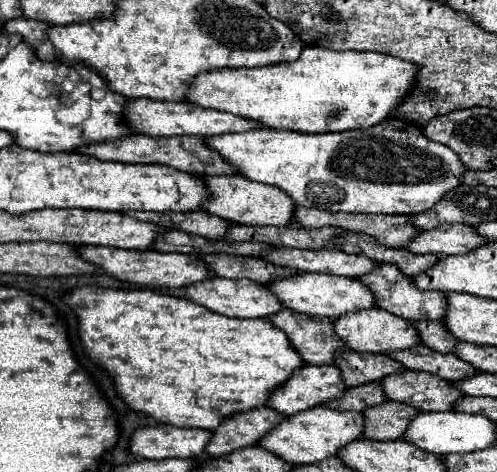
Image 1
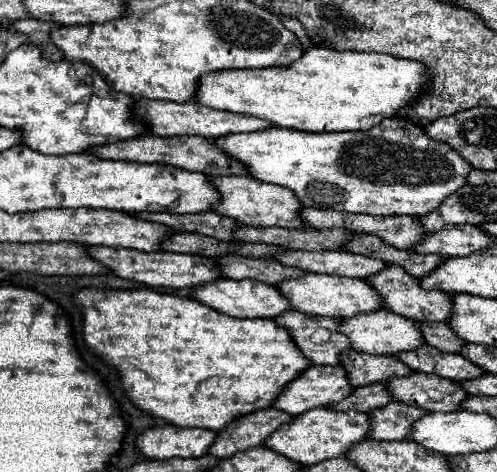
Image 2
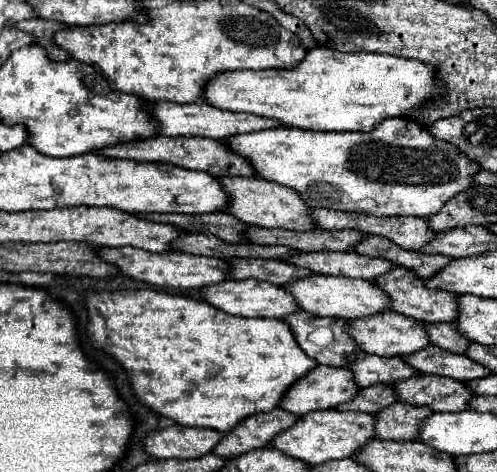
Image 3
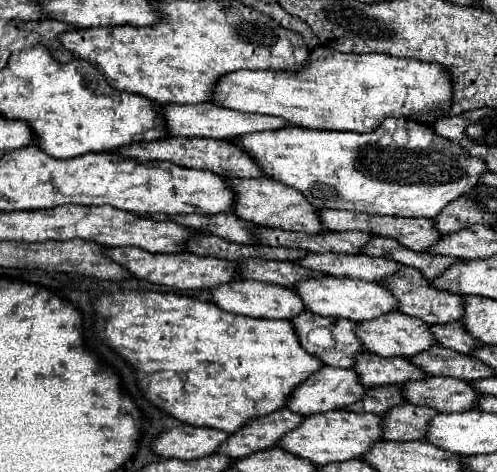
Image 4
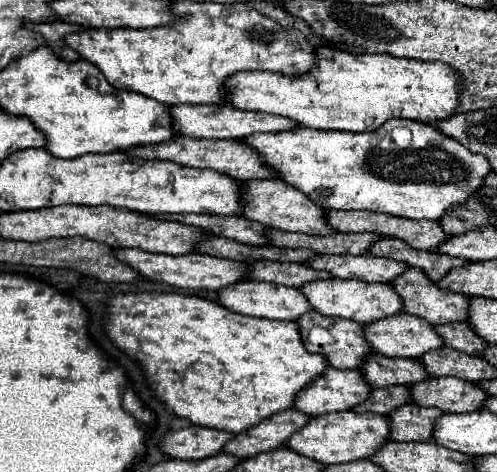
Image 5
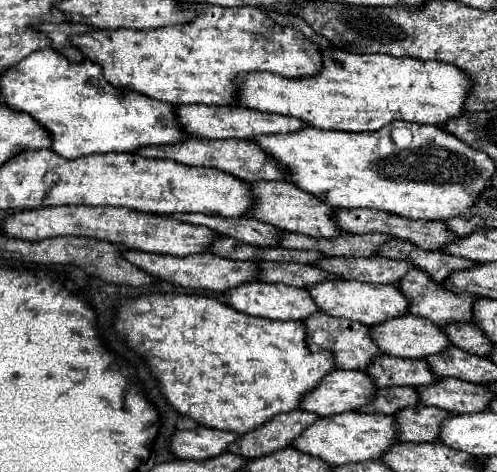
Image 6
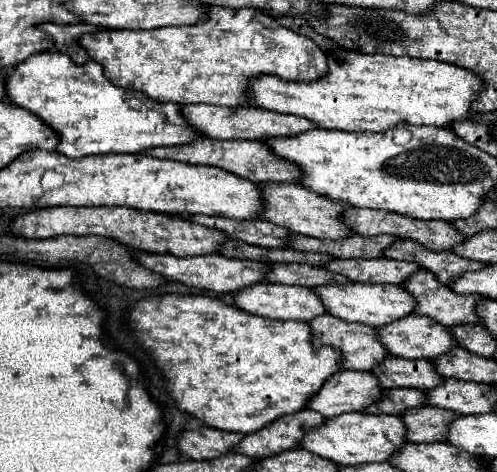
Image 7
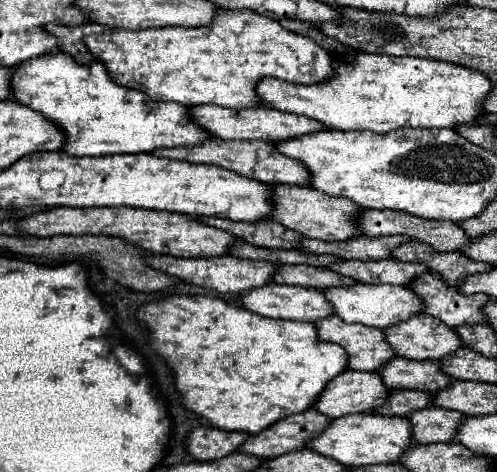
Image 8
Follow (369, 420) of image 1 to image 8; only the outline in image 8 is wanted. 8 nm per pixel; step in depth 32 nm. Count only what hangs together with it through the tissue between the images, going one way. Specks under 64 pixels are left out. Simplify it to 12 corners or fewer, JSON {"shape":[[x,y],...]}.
{"shape":[[426,408],[406,416],[418,444],[452,442],[464,414]]}

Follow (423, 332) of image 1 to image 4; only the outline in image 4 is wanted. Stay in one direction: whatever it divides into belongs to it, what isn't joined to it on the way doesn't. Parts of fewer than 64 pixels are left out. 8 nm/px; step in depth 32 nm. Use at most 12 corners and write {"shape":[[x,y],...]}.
{"shape":[[460,322],[434,324],[434,340],[450,350],[470,354],[480,342]]}

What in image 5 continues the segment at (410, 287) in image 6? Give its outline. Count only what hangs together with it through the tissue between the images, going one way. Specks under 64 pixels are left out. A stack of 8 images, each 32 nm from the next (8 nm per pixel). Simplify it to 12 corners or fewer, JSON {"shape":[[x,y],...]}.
{"shape":[[406,268],[390,286],[406,314],[434,326],[468,318],[468,296]]}

